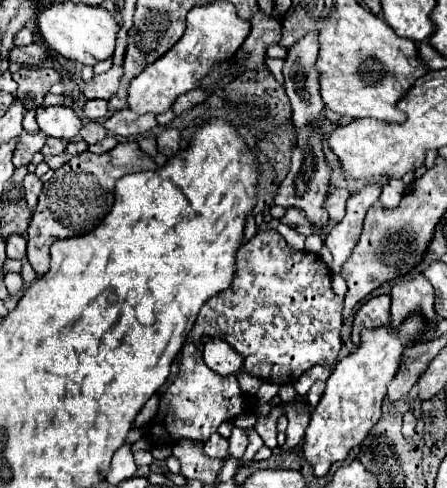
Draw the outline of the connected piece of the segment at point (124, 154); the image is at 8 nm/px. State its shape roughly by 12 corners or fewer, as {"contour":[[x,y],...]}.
{"contour":[[135,141],[79,153],[43,183],[27,229],[41,277],[57,239],[113,207],[115,181],[159,165]]}

